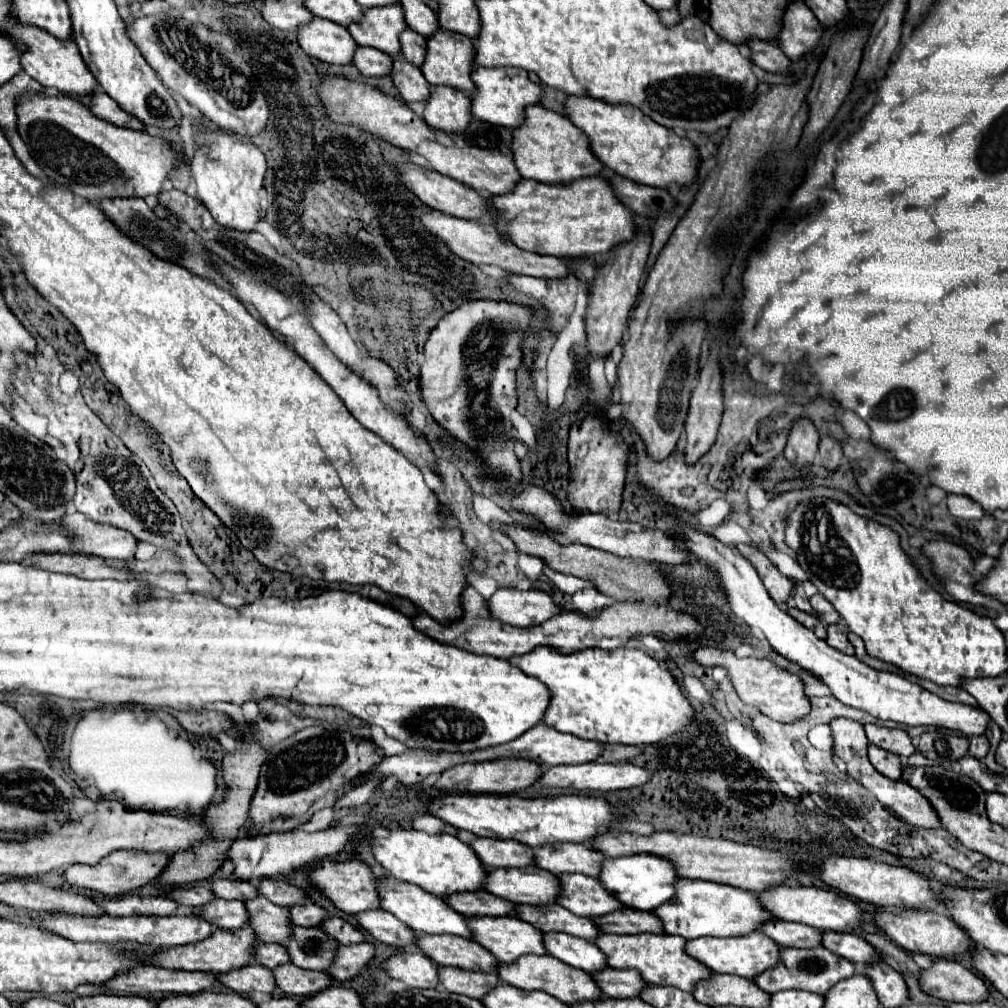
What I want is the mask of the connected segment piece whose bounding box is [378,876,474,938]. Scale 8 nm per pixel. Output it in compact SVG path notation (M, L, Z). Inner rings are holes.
M386 876L382 880L382 884L378 886L378 890L380 890L380 898L382 898L382 910L392 912L398 920L406 922L416 932L422 932L422 934L456 934L462 938L474 936L468 916L456 912L452 906L448 906L448 902L444 898L436 898L434 894L428 894L420 886L400 882L392 876Z

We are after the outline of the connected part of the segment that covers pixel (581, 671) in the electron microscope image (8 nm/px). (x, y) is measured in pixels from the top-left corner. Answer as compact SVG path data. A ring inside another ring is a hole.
M536 646L532 652L516 658L512 656L508 662L526 672L528 676L534 676L540 682L544 682L552 692L552 700L544 712L542 722L550 728L556 728L558 732L568 732L578 738L608 744L656 744L664 740L668 734L682 730L684 724L688 724L694 716L692 706L682 694L674 676L642 650L586 648L572 654L562 654L552 646Z

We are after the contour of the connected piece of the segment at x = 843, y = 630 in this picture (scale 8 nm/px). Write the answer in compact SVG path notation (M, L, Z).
M830 624L828 626L828 636L826 642L832 644L834 648L838 648L844 654L854 654L854 646L848 640L848 628L842 624Z

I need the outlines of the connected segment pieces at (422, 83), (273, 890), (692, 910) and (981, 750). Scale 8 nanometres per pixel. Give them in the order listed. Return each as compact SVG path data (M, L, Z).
M396 58L390 78L406 102L428 102L430 84L424 80L424 74L418 66L404 58Z
M270 878L260 882L260 894L280 906L296 906L306 904L310 900L304 888L298 888L284 880L270 880Z
M682 878L676 884L676 898L658 906L654 914L660 916L660 920L664 922L664 930L668 934L678 934L688 940L700 936L748 936L752 932L758 932L762 924L774 920L774 914L770 914L760 904L756 892L708 880L688 878Z
M972 736L972 738L968 738L968 740L970 740L968 754L970 754L970 756L974 756L974 758L978 758L978 760L982 760L982 758L986 756L988 748L990 748L990 744L988 744L986 736Z

